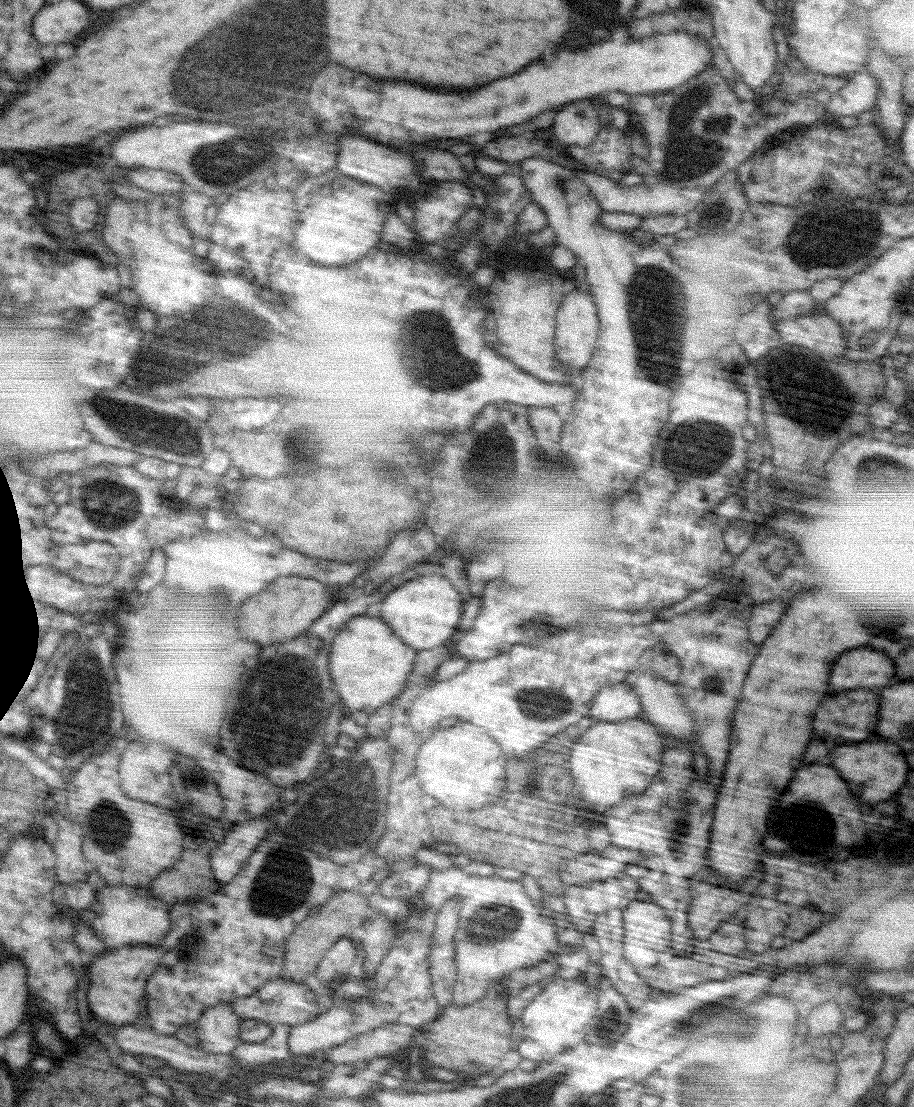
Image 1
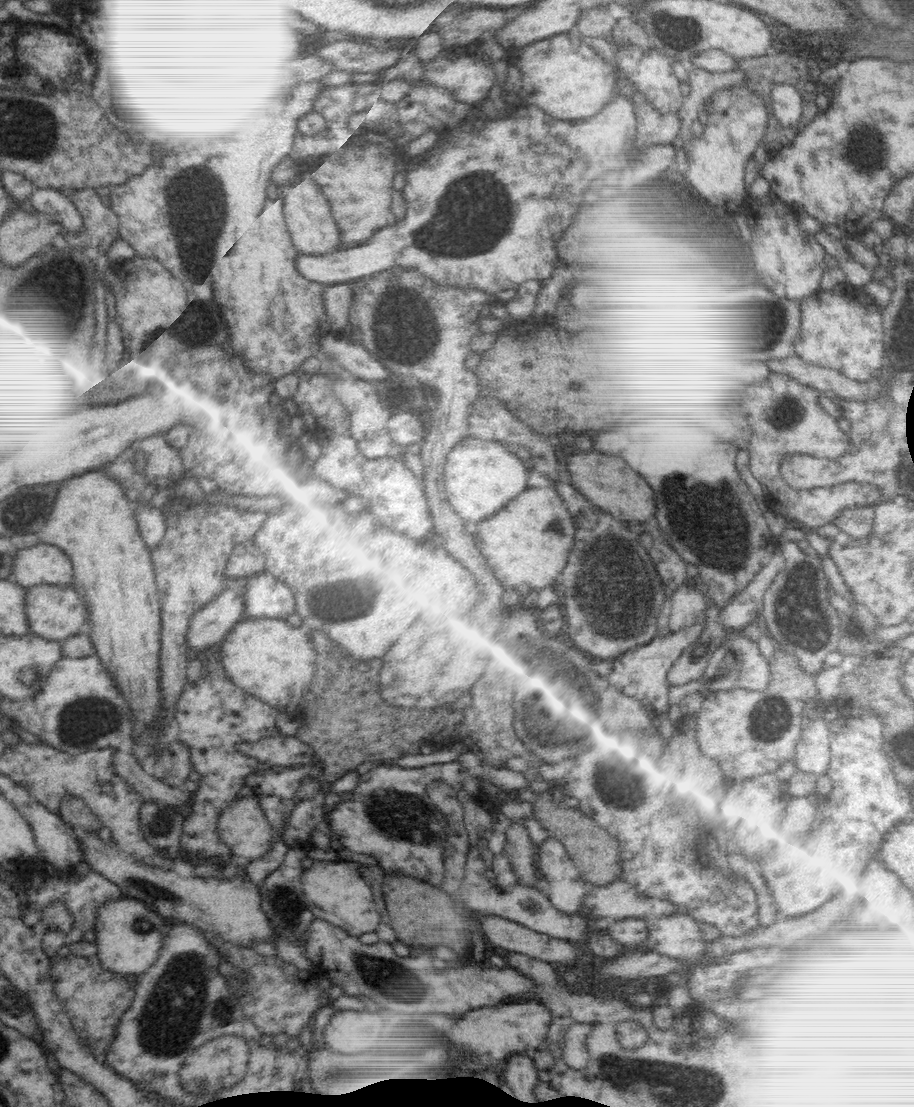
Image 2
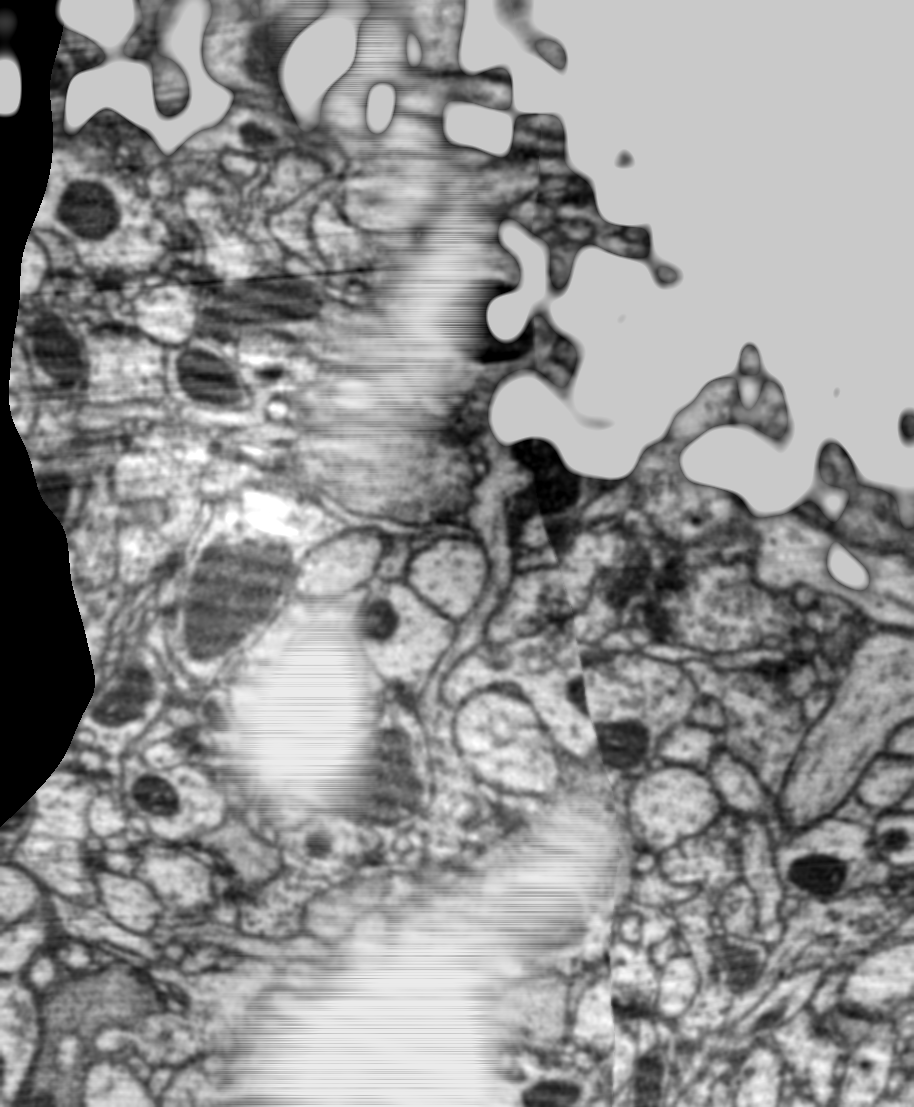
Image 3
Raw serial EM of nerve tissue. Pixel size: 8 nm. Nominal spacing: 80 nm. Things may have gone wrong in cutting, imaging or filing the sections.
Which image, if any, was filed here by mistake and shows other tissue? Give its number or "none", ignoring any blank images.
none

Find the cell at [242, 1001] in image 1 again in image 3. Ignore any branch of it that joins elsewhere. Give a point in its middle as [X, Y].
[306, 947]

